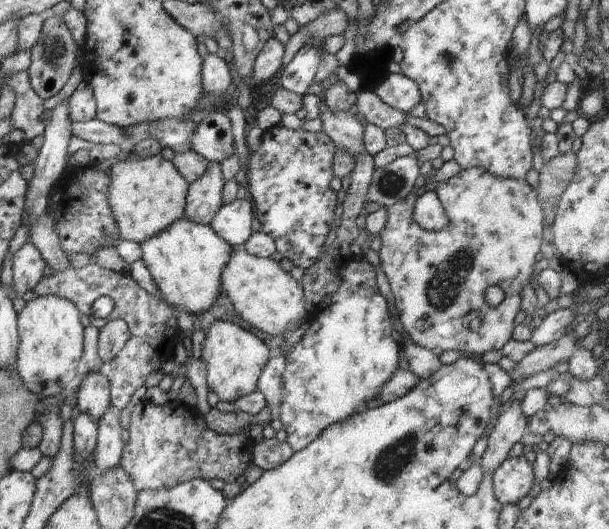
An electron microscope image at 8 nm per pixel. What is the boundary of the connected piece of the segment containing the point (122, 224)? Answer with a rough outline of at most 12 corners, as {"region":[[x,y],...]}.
{"region":[[121,154],[107,203],[139,245],[185,218],[189,184],[161,154]]}

